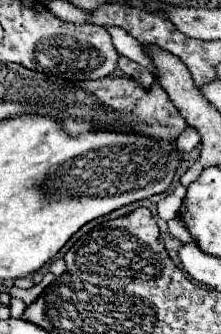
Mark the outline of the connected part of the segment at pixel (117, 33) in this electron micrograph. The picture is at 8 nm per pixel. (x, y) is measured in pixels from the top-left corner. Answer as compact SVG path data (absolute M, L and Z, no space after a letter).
M118 27L108 29L108 33L112 35L114 47L116 47L116 51L118 51L120 55L124 55L124 57L128 57L128 59L140 63L140 65L146 67L150 73L156 73L156 71L154 71L154 63L150 63L150 55L148 55L144 49L140 49L140 47L136 45L134 37L126 35L124 29L118 29Z

